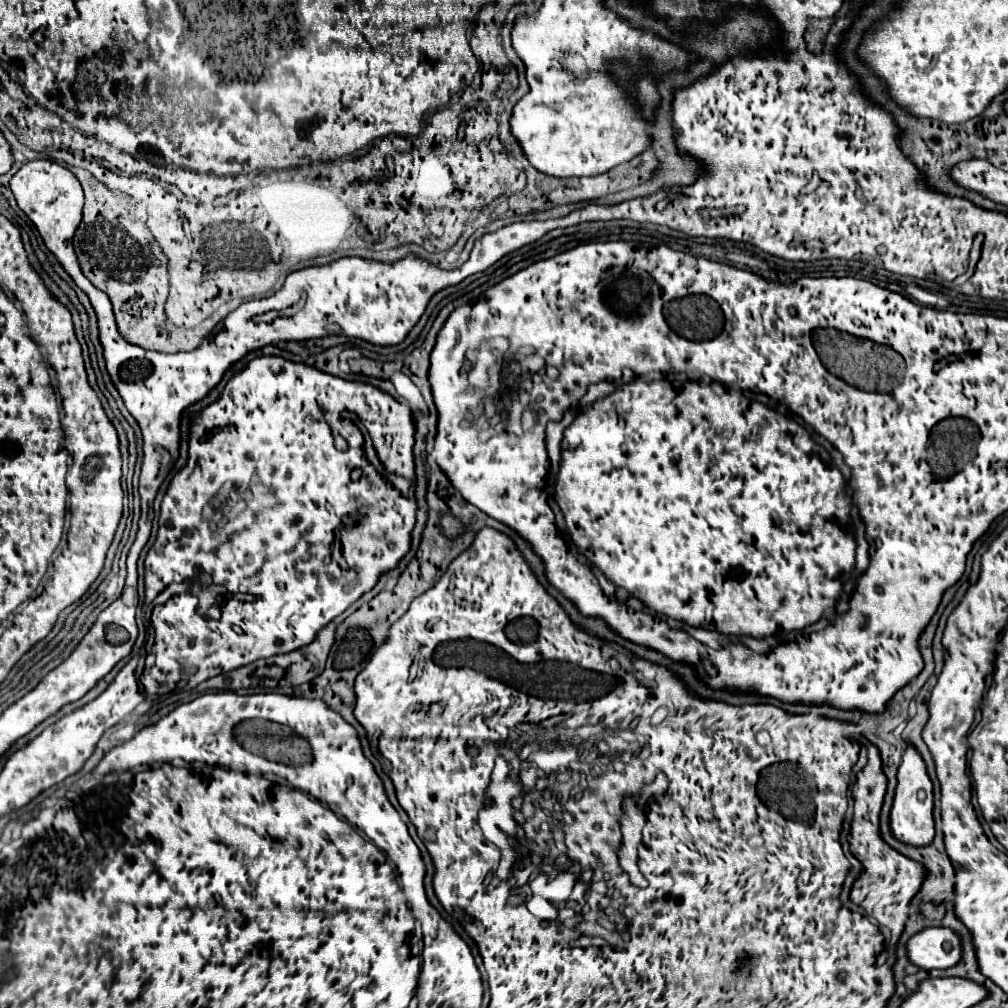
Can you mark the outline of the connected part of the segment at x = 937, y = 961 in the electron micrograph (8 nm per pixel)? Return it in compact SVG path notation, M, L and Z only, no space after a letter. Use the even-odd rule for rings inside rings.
M928 927L908 941L908 957L920 969L948 969L960 963L962 941L950 927Z

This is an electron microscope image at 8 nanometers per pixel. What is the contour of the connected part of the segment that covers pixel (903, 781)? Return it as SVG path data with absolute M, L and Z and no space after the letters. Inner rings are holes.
M906 745L904 749L904 759L898 767L898 787L896 787L896 795L894 795L894 805L892 805L892 813L890 813L890 825L892 825L892 833L896 839L916 845L916 847L924 847L934 839L934 787L932 781L928 777L926 765L920 757L920 751L914 745Z

